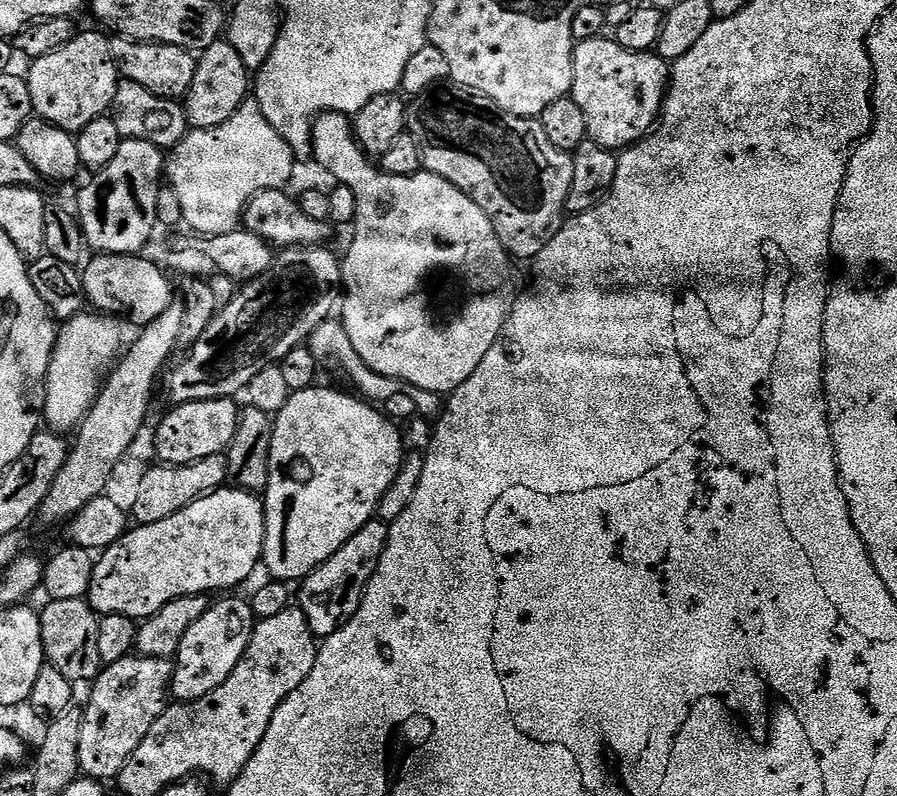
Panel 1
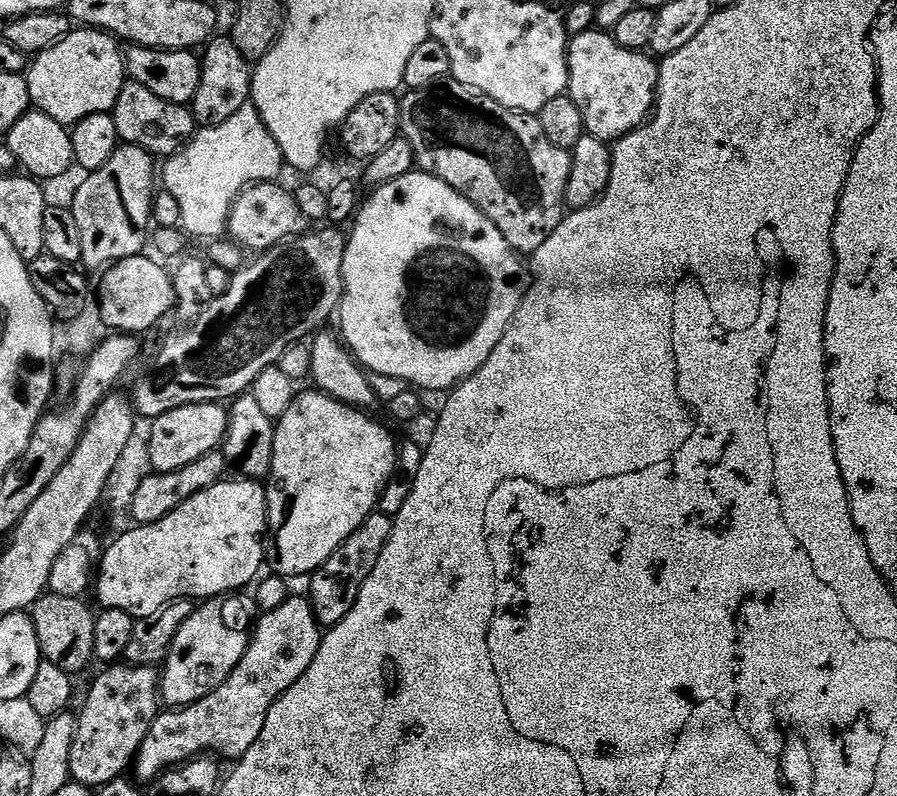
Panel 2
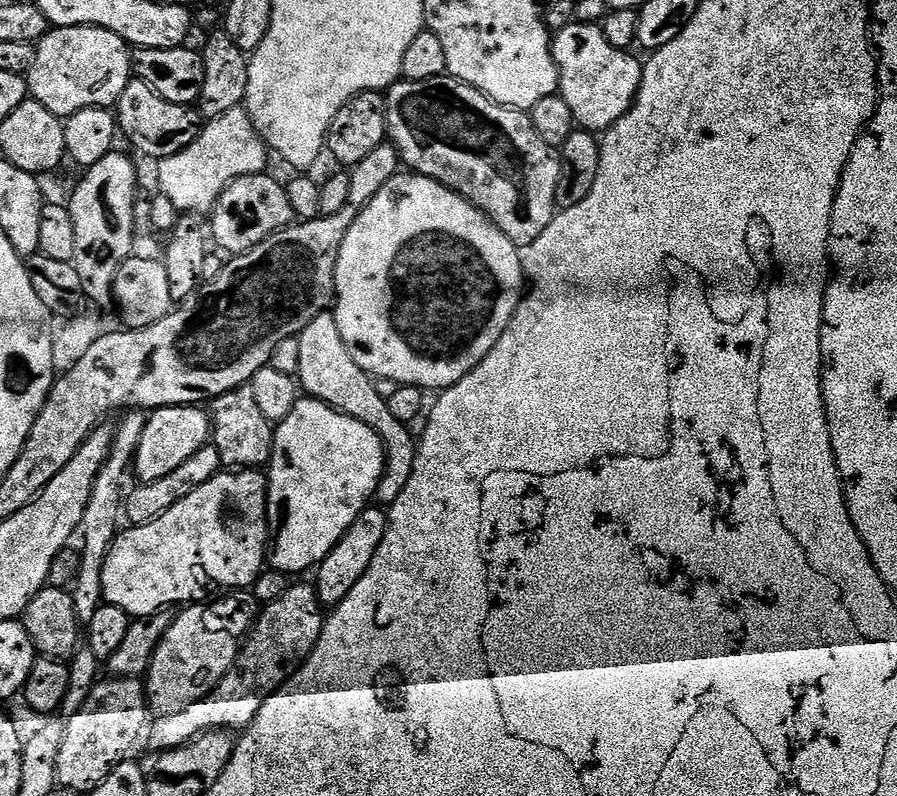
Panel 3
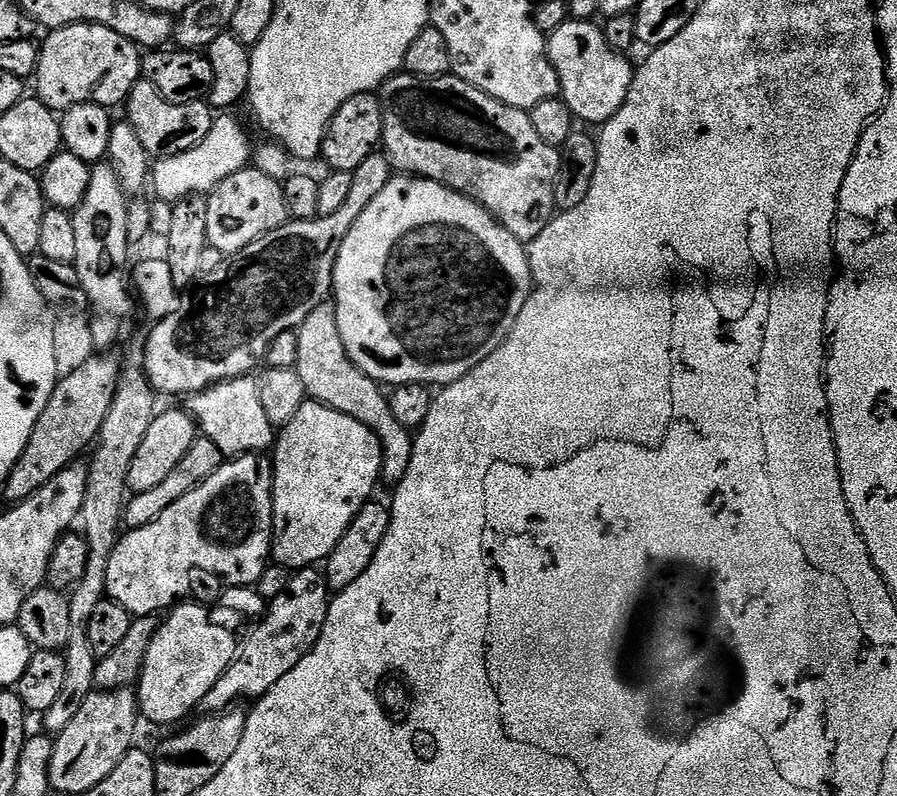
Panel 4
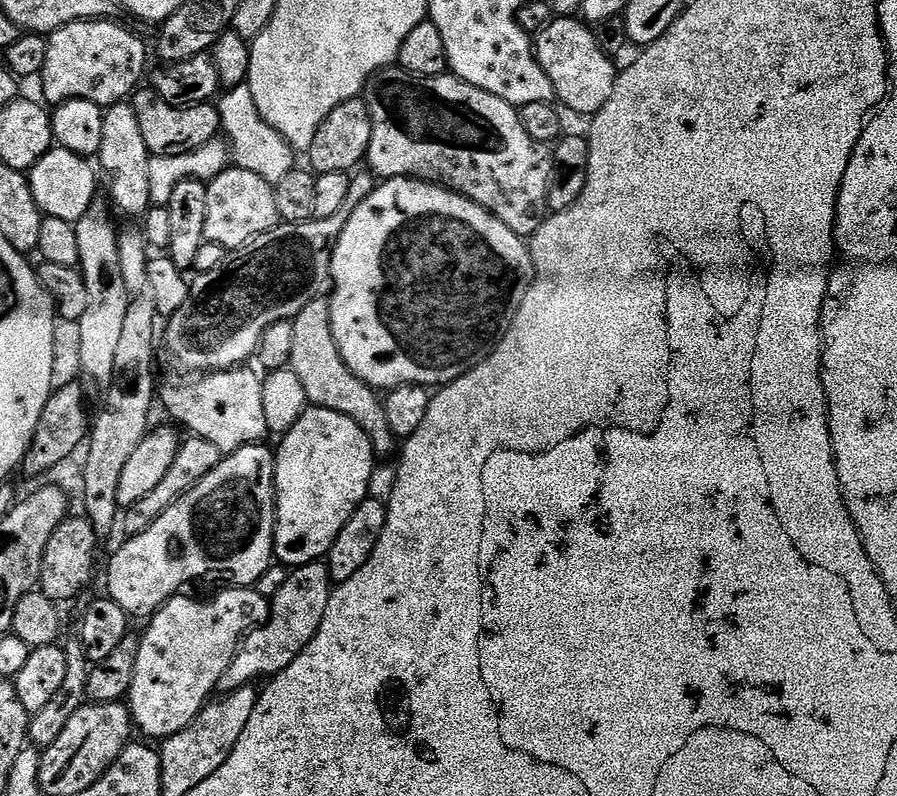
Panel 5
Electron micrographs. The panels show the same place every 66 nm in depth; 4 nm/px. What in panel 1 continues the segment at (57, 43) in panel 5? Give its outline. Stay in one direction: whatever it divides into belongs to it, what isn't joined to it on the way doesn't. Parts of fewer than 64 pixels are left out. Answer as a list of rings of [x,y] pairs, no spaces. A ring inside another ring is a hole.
[[[81,31],[66,46],[58,46],[58,50],[31,61],[30,67],[26,79],[33,113],[73,134],[80,133],[98,117],[109,115],[122,79],[114,62],[112,41],[100,32]]]

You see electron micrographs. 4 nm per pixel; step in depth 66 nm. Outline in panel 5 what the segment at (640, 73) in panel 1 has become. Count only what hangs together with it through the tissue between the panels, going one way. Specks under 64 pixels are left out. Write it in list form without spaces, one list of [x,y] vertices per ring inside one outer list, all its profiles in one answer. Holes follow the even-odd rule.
[[[554,18],[542,31],[535,33],[534,47],[538,62],[542,70],[546,70],[546,78],[550,78],[556,91],[556,100],[561,105],[564,103],[570,111],[577,112],[578,115],[585,116],[585,118],[595,116],[598,110],[602,110],[602,106],[606,106],[616,85],[618,68],[612,65],[615,64],[613,57],[607,56],[598,46],[596,33],[587,23],[576,18]]]

